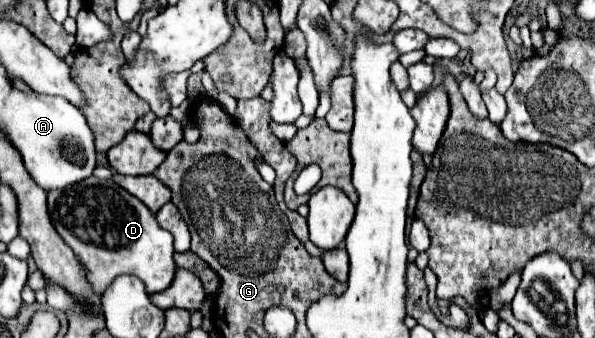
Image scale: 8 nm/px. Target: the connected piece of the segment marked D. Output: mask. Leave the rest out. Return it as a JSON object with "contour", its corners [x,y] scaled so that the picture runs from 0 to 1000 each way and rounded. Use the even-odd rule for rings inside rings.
{"contour":[[[153,521],[136,544],[82,568],[82,633],[99,698],[119,728],[129,769],[139,781],[146,828],[163,870],[173,870],[203,811],[237,822],[250,870],[274,864],[291,834],[297,799],[291,769],[291,692],[267,669],[261,633],[234,586],[190,533]],[[160,716],[176,716],[176,728]]]}

